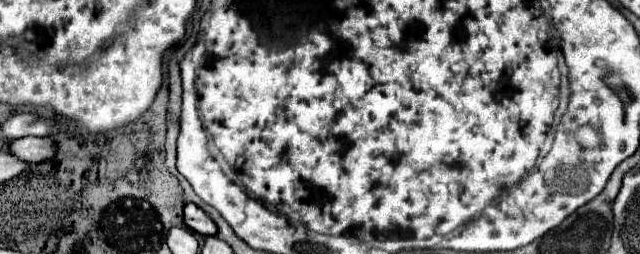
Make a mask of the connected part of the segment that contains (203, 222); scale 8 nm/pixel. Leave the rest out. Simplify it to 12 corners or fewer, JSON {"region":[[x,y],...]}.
{"region":[[196,204],[184,206],[184,224],[214,236],[216,224]]}

